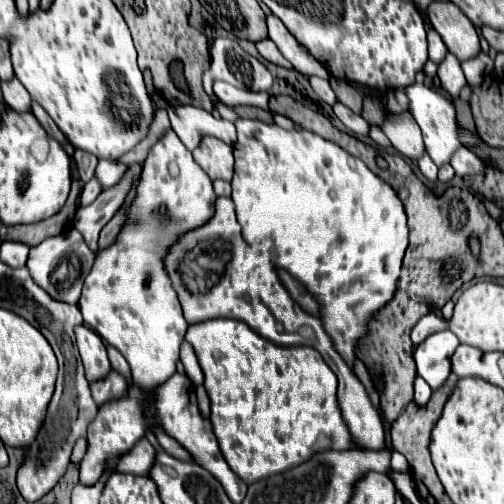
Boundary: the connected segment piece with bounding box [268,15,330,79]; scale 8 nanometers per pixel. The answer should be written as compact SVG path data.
M268 15L268 37L276 43L276 47L280 49L280 53L292 63L292 67L296 71L300 71L302 75L310 77L310 75L316 75L316 77L324 77L328 79L328 71L326 67L316 61L296 39L294 35L284 27L284 23L276 17L276 15Z

